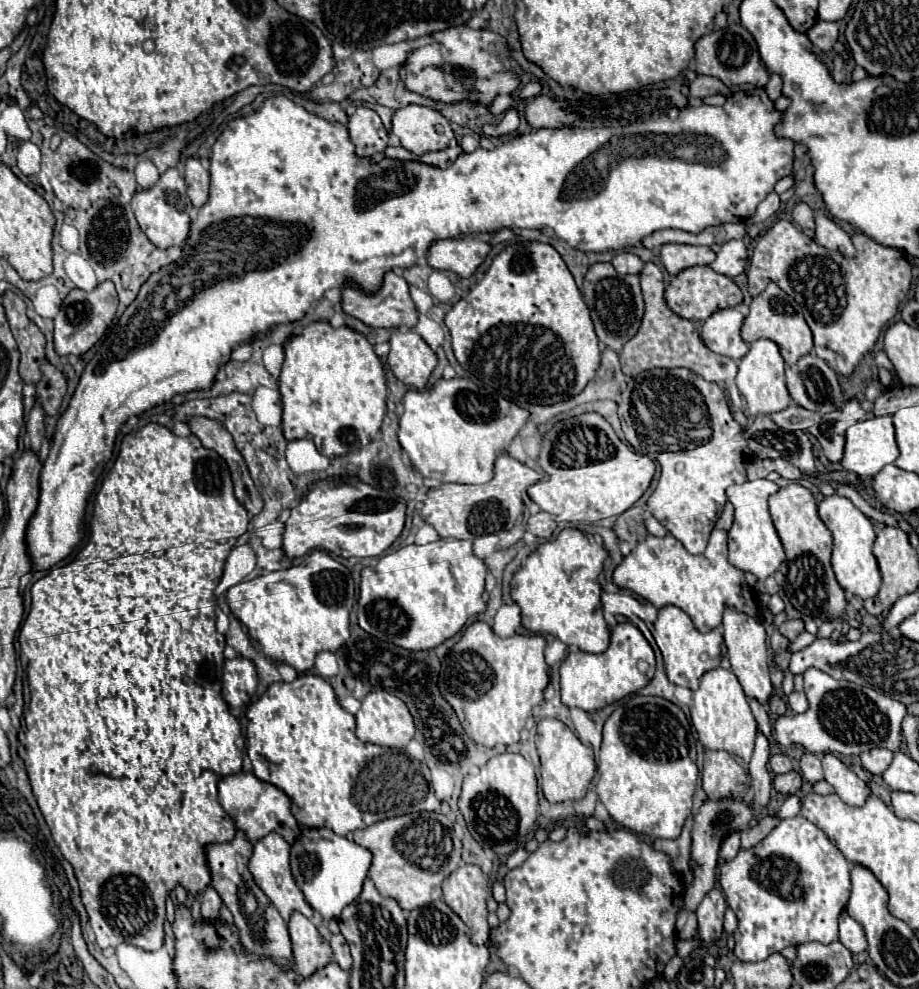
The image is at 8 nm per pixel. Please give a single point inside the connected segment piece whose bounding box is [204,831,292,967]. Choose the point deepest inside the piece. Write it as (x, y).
(261, 927)

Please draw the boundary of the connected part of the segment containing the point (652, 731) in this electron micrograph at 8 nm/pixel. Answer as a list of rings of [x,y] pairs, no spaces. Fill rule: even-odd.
[[[630,695],[618,703],[614,713],[604,723],[596,795],[620,827],[630,829],[638,835],[648,835],[652,839],[676,839],[680,835],[686,817],[692,813],[692,795],[698,781],[698,767],[690,759],[688,737],[690,723],[684,711],[662,697]]]

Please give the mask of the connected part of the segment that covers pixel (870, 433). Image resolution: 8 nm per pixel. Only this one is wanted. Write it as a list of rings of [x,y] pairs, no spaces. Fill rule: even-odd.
[[[872,417],[866,421],[858,421],[856,425],[848,427],[846,431],[846,447],[844,447],[844,459],[842,467],[850,473],[856,473],[858,477],[874,477],[882,471],[884,465],[890,465],[898,459],[900,451],[894,439],[894,425],[892,417]]]

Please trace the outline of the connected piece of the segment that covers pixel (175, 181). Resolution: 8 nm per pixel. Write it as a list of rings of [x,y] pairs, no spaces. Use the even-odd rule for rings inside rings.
[[[172,167],[166,173],[160,175],[160,179],[150,187],[150,189],[140,189],[132,197],[132,209],[138,219],[140,229],[144,235],[160,249],[168,249],[172,245],[182,245],[188,237],[190,231],[190,213],[192,213],[192,203],[186,195],[186,183],[184,175]]]

